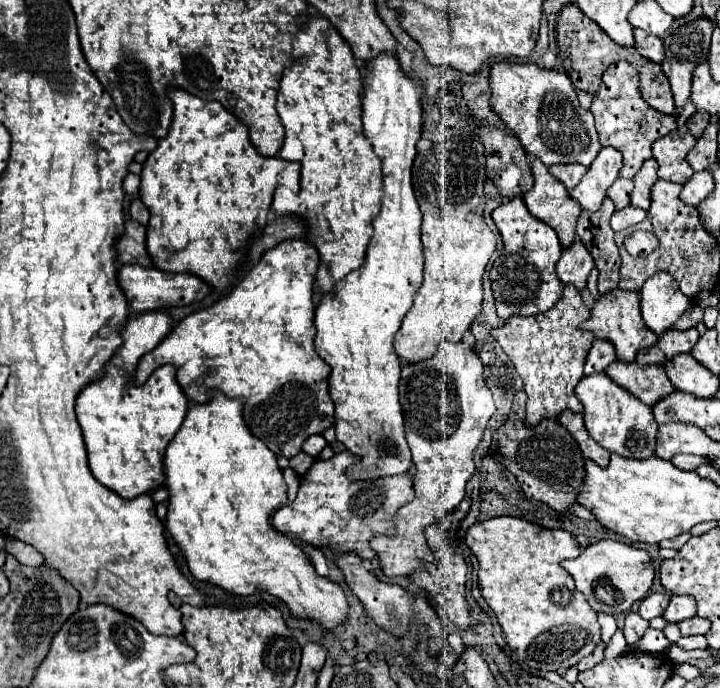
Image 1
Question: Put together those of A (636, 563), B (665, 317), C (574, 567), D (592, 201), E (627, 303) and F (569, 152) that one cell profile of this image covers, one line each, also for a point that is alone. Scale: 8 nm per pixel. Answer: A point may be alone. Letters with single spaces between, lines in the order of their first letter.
A C
B
D
E
F

